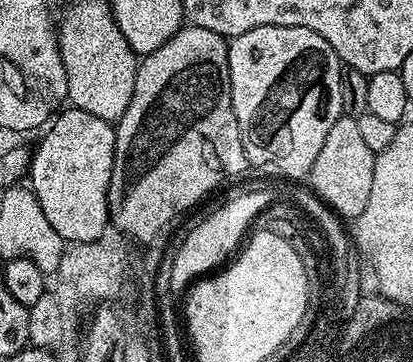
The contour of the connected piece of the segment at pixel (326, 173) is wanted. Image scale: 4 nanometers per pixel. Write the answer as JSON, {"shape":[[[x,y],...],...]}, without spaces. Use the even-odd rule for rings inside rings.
{"shape":[[[342,113],[339,121],[331,125],[331,133],[327,133],[323,149],[319,149],[319,157],[315,157],[315,165],[311,165],[307,176],[308,186],[342,220],[355,221],[363,209],[367,209],[374,177],[375,153],[362,140],[356,118]]]}

